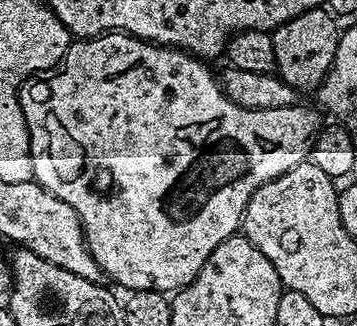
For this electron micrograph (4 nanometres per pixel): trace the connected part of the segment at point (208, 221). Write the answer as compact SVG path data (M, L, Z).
M112 31L103 33L100 37L74 40L58 68L50 74L51 81L45 83L41 81L43 79L35 79L24 84L18 91L20 107L23 108L31 140L32 178L57 199L69 203L73 211L77 211L79 222L83 224L83 235L87 238L87 249L93 259L109 279L111 277L127 288L127 291L151 289L175 293L189 284L199 274L211 252L225 239L236 236L237 230L243 224L243 213L247 209L249 198L265 183L285 175L310 158L311 144L325 124L324 118L319 118L318 108L302 109L298 103L280 109L237 107L224 95L216 74L214 77L203 65L206 64L200 58L192 57L181 49L154 45L125 31Z

